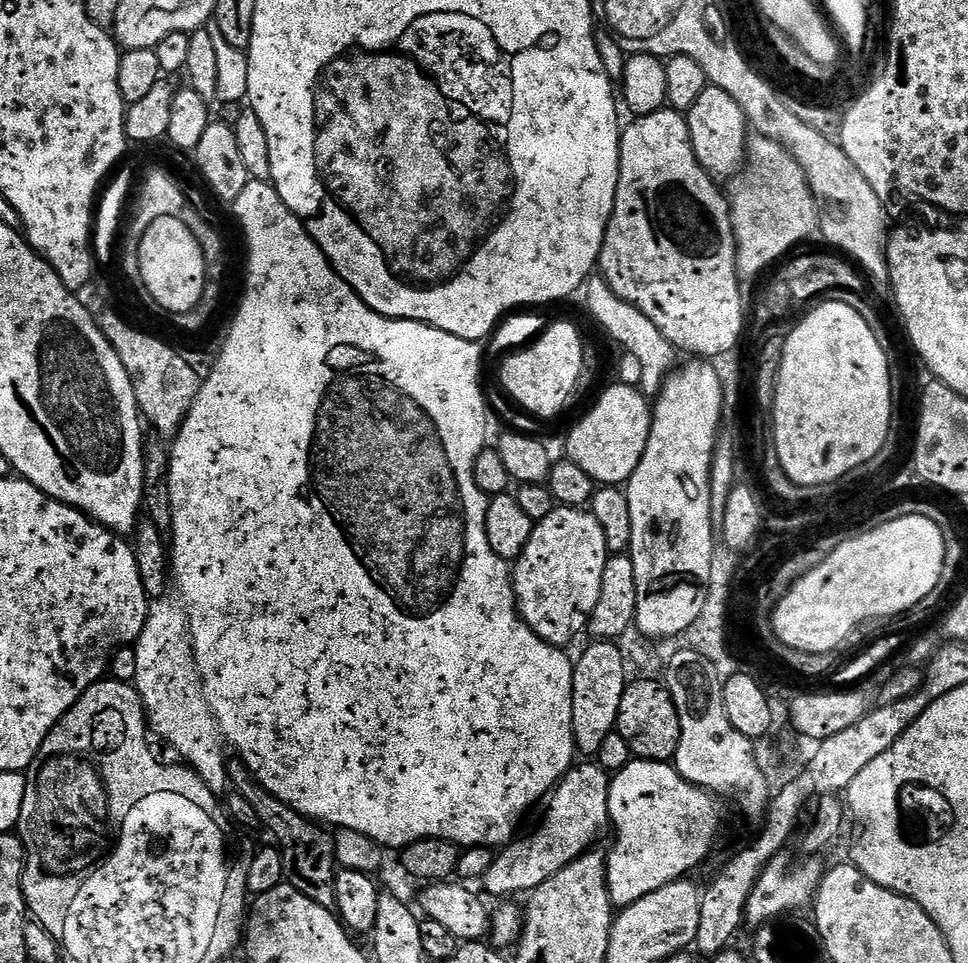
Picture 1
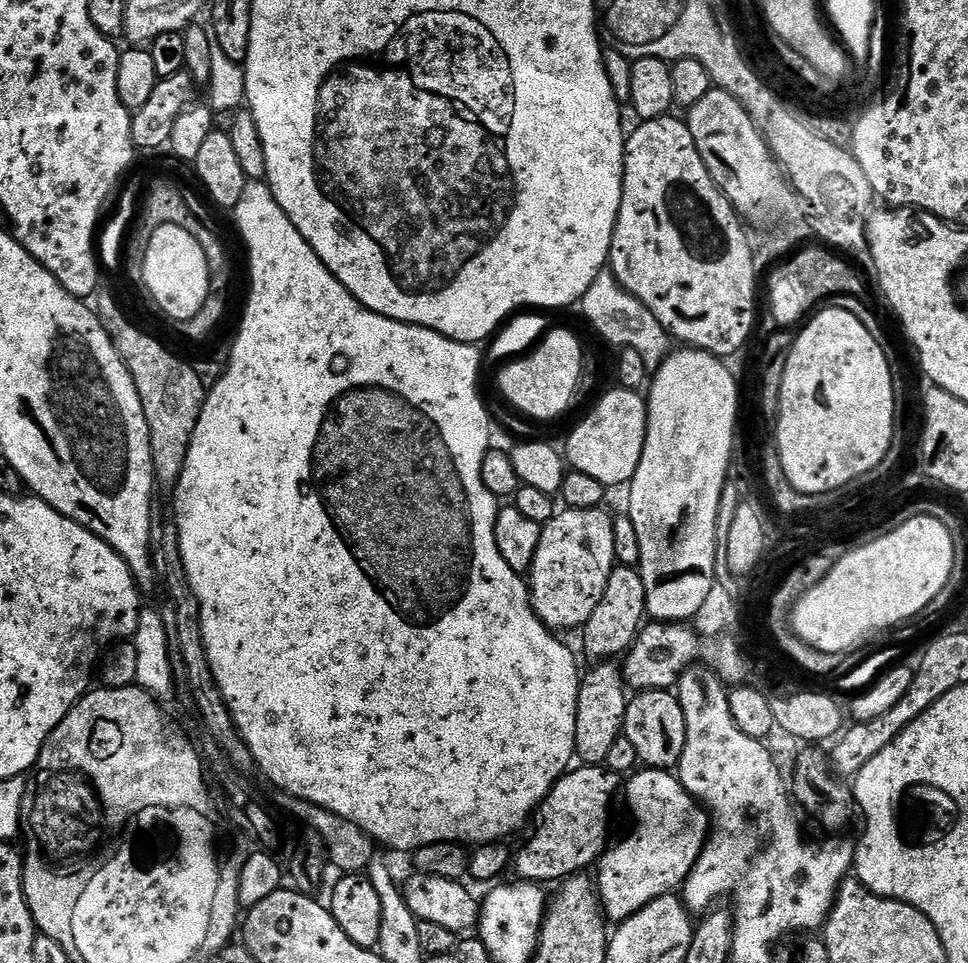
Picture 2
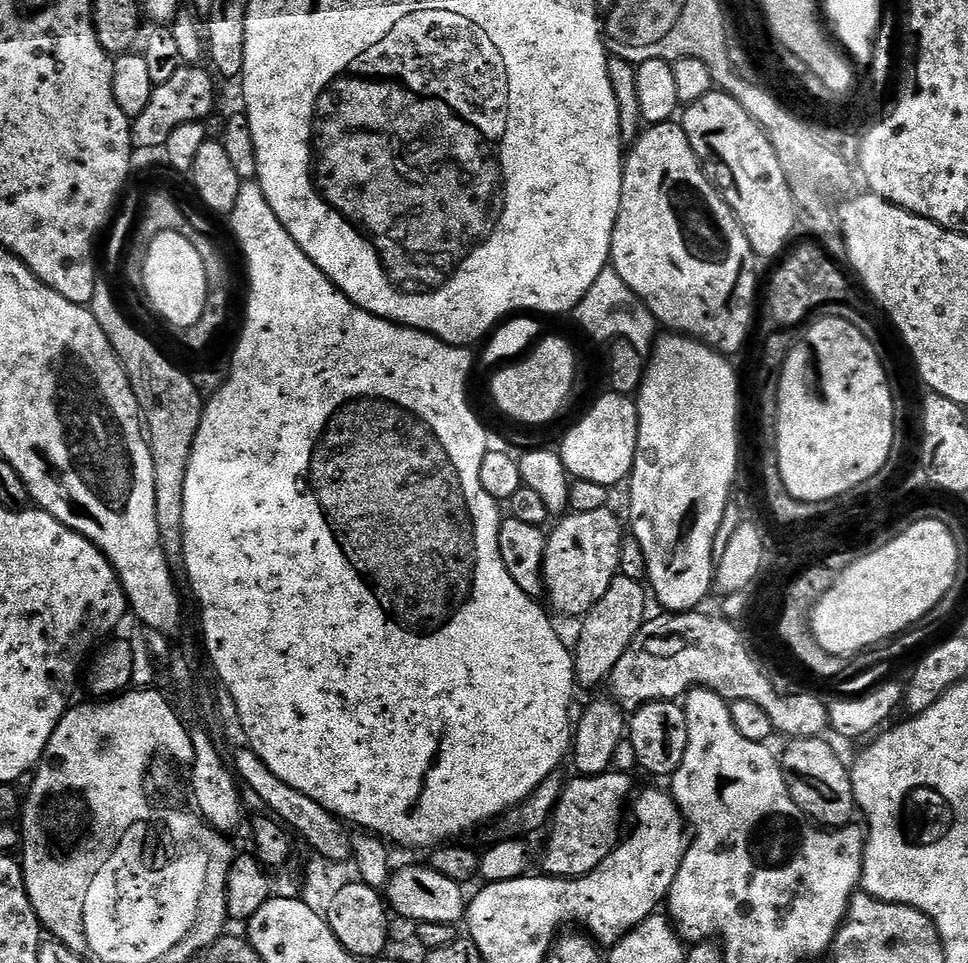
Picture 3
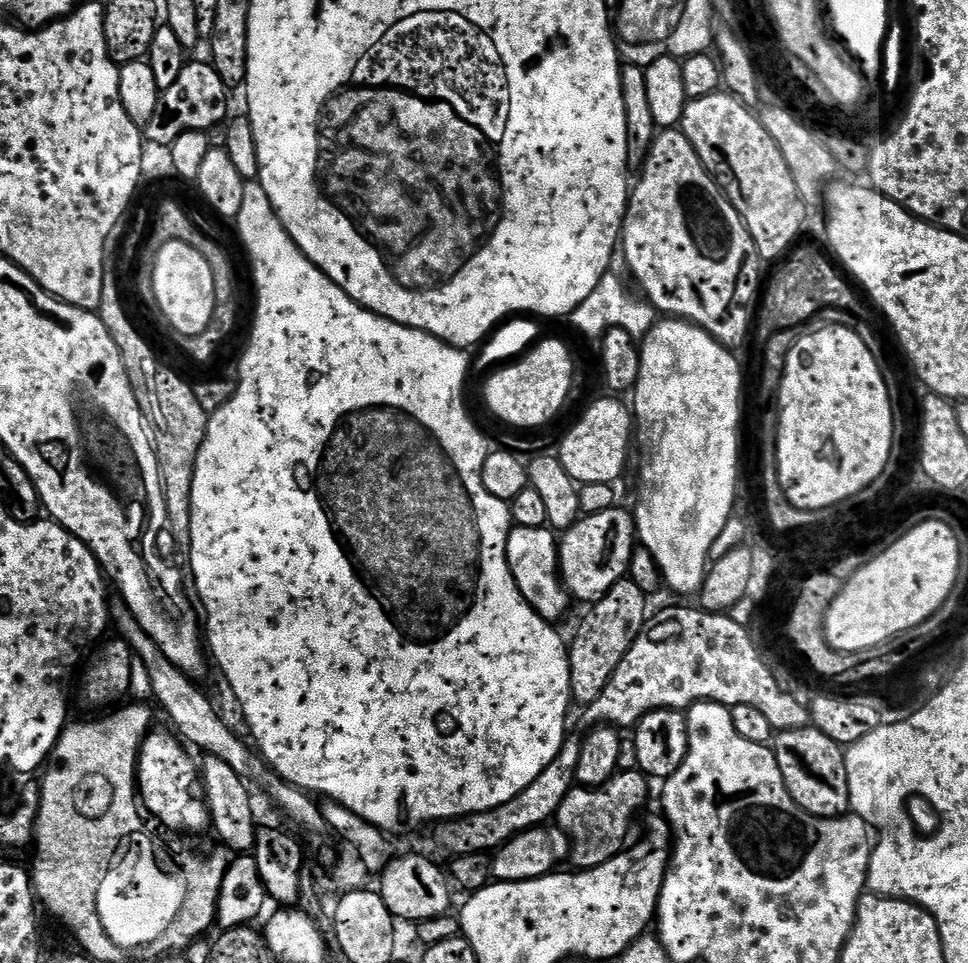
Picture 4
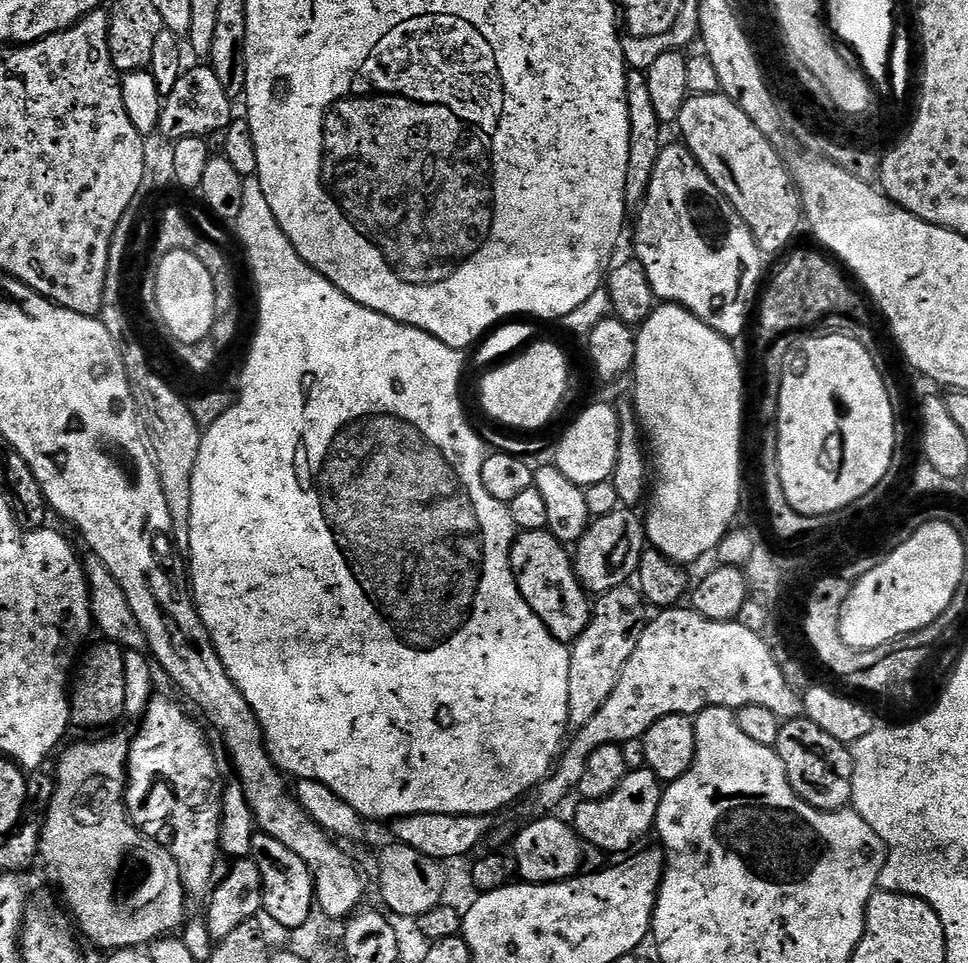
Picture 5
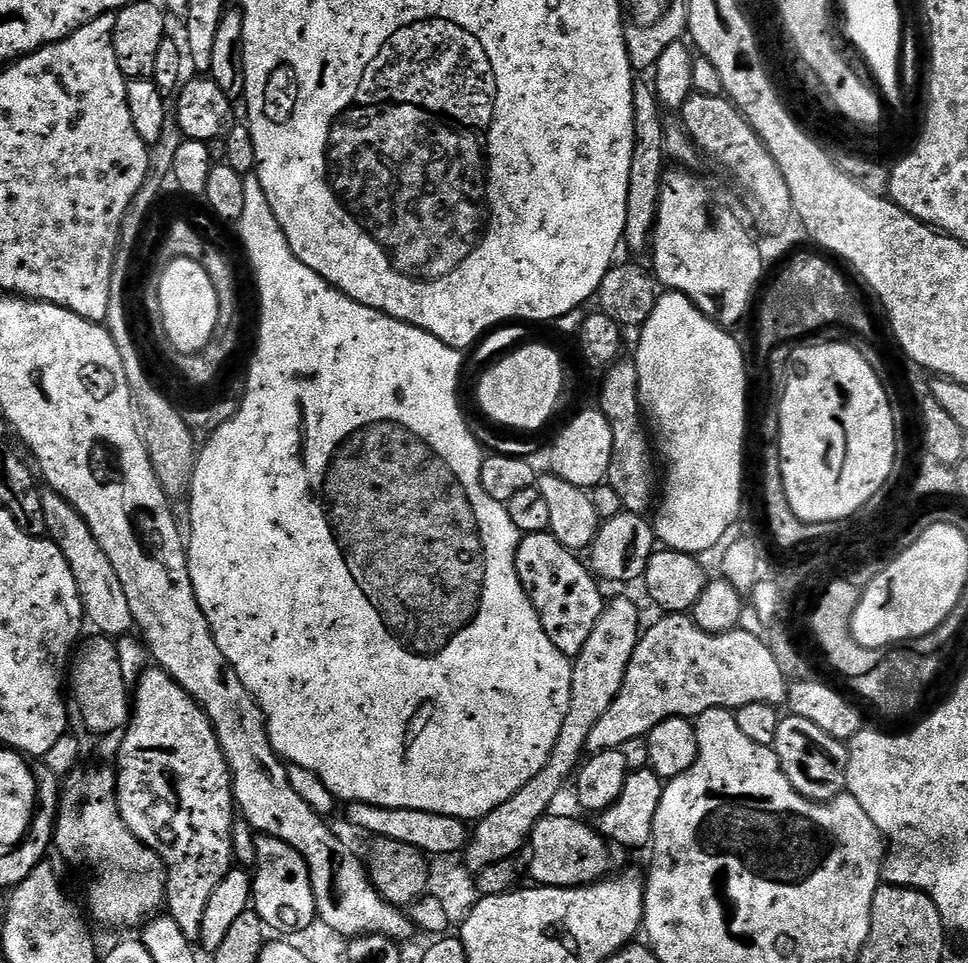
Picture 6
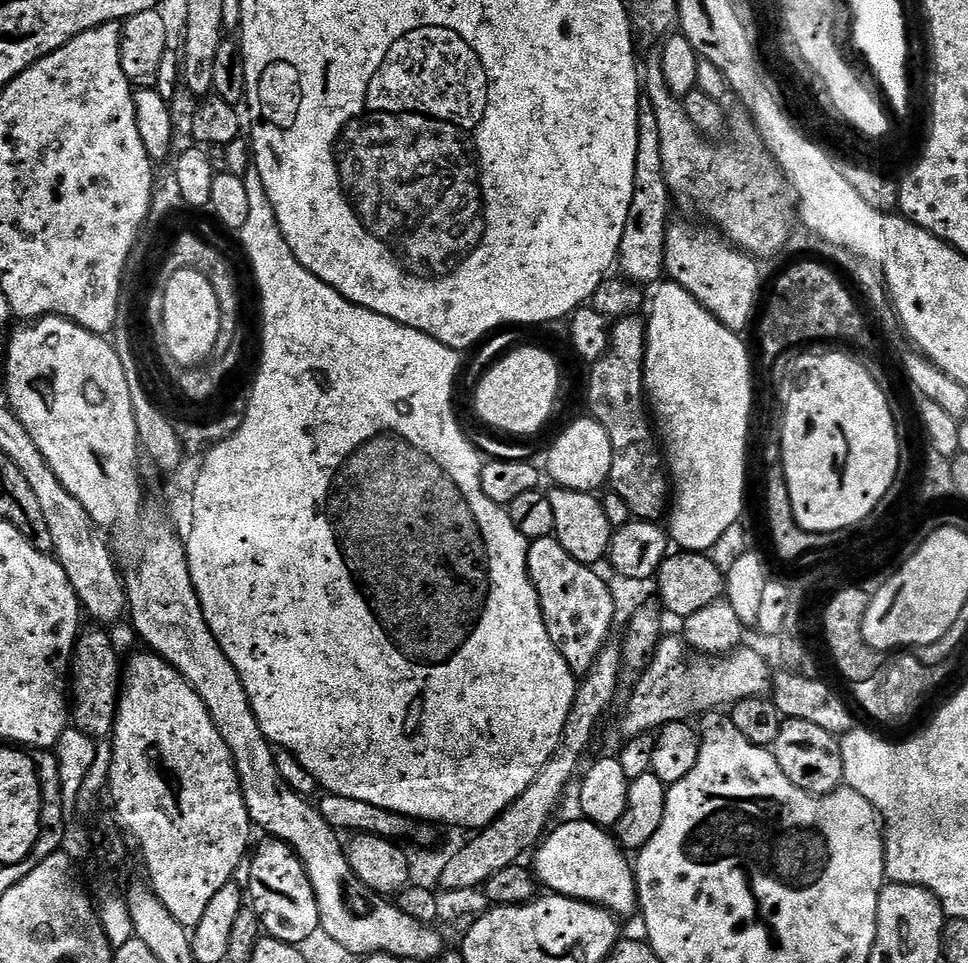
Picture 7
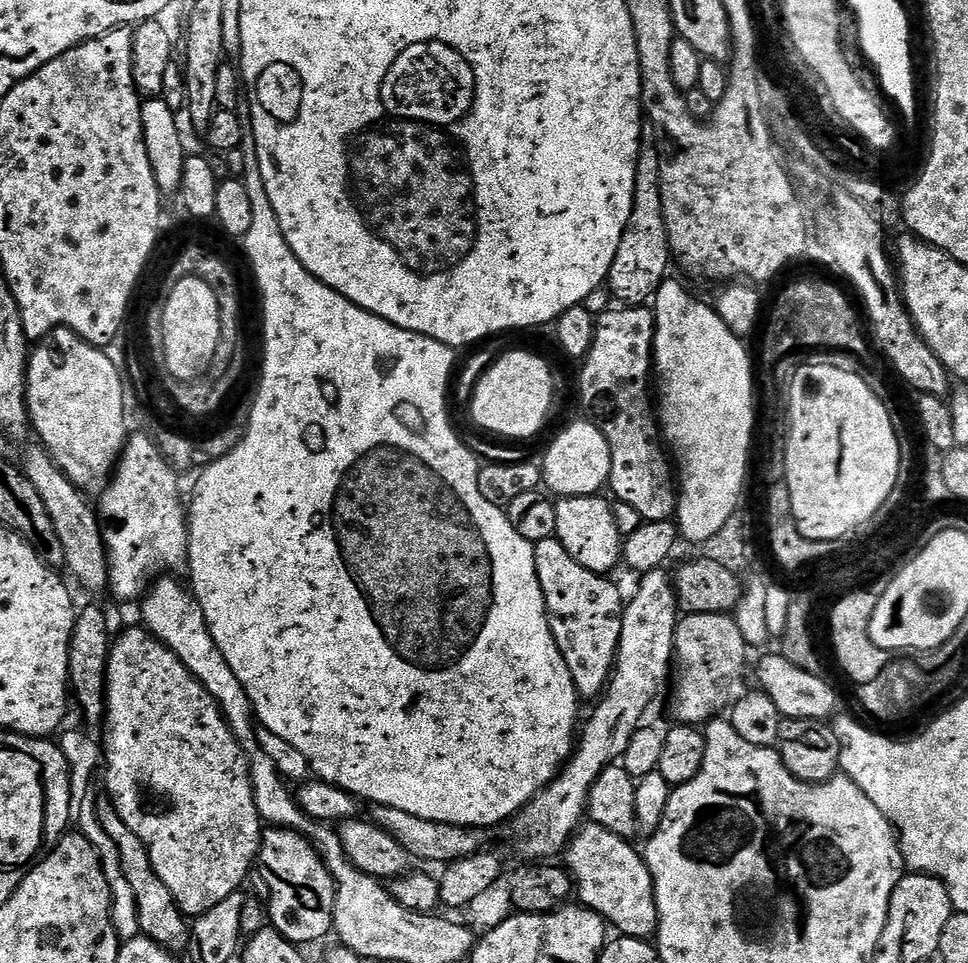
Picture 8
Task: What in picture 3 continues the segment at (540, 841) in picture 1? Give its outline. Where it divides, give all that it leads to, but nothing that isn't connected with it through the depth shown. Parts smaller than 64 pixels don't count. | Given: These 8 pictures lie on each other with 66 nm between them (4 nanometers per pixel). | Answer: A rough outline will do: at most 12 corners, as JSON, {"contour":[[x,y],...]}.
{"contour":[[577,775],[550,821],[543,871],[575,878],[622,843],[633,777]]}

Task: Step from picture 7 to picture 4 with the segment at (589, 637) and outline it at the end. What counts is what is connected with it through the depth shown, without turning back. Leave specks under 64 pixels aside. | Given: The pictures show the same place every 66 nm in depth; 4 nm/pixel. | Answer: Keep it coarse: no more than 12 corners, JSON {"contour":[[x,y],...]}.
{"contour":[[513,527],[510,574],[549,622],[574,604],[553,529]]}

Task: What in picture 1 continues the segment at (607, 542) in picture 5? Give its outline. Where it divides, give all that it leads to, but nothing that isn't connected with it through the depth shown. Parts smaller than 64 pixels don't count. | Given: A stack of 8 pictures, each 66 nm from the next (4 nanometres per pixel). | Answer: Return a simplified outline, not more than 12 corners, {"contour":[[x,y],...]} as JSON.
{"contour":[[557,506],[511,565],[520,617],[568,646],[598,606],[598,518]]}

